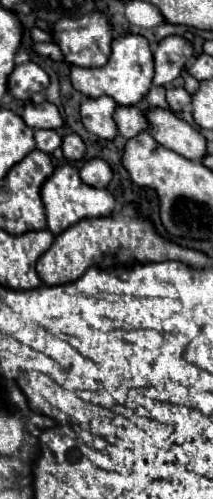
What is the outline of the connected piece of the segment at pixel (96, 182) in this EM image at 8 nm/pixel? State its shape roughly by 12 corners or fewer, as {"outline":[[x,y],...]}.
{"outline":[[91,159],[79,171],[81,181],[105,189],[113,177],[109,165]]}

